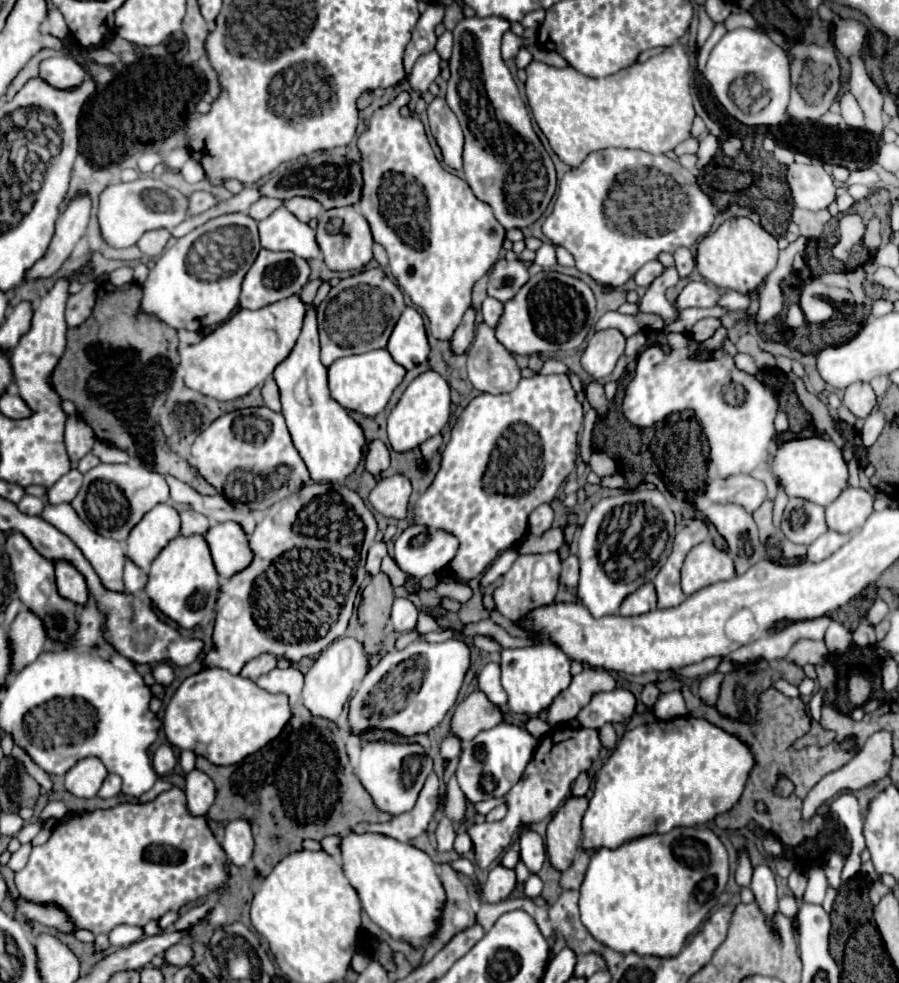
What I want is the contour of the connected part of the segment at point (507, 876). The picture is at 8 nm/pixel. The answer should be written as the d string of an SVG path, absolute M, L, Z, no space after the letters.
M497 864L489 872L487 882L483 884L483 898L485 898L485 902L497 904L497 902L509 898L513 888L515 888L515 870L509 870L509 868L503 868Z

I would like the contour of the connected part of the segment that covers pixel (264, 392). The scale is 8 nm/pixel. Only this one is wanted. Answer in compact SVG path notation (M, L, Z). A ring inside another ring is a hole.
M269 378L263 388L261 388L261 396L263 396L263 402L267 408L275 410L275 412L281 412L281 404L279 404L279 388L277 384L273 382L273 378Z

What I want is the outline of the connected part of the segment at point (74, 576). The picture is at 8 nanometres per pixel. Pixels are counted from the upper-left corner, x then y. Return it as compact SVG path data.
M55 564L55 576L57 576L57 588L59 594L77 606L85 606L89 600L87 584L83 576L79 576L77 568L71 568L71 564Z

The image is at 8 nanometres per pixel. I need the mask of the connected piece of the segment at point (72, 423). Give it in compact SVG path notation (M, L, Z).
M67 418L65 426L65 446L69 452L69 458L73 462L79 462L85 454L93 450L95 434L89 424L85 424L81 418Z

